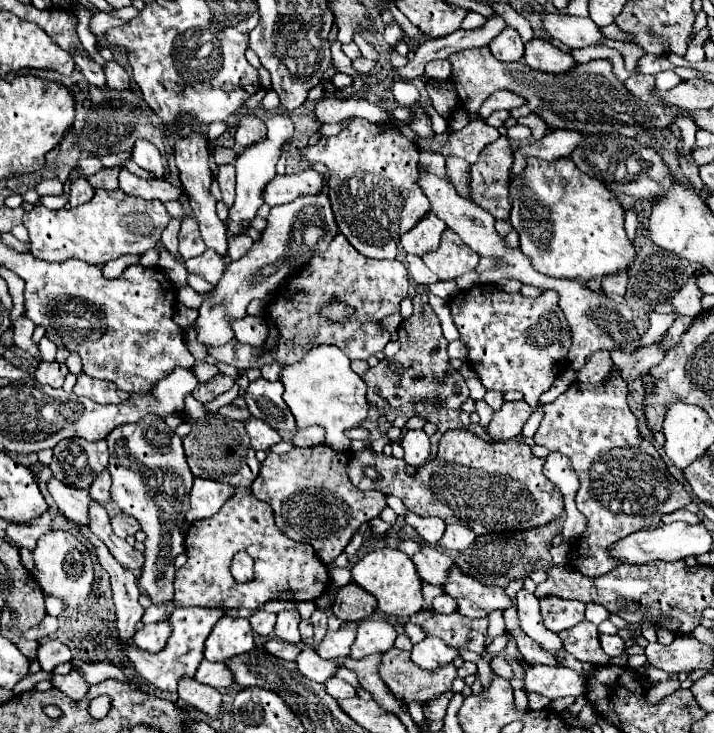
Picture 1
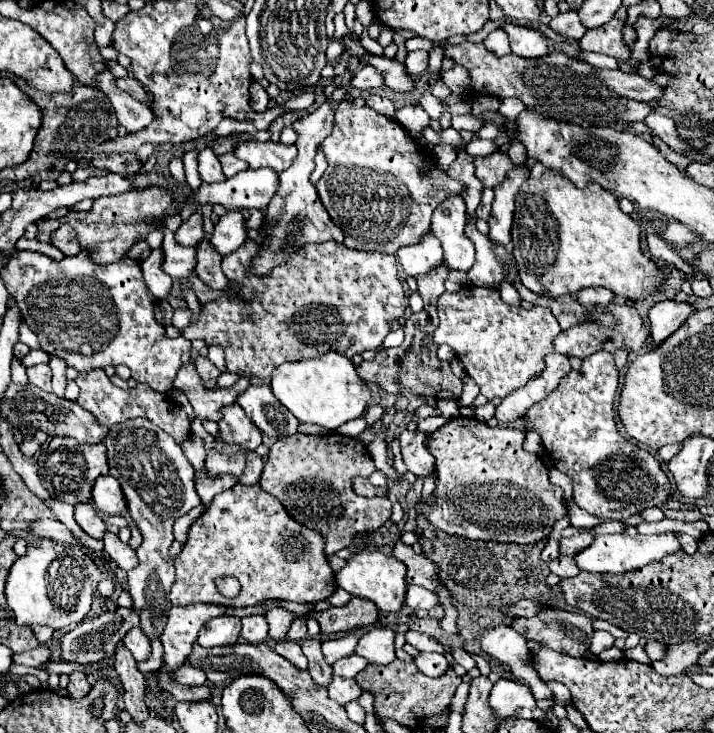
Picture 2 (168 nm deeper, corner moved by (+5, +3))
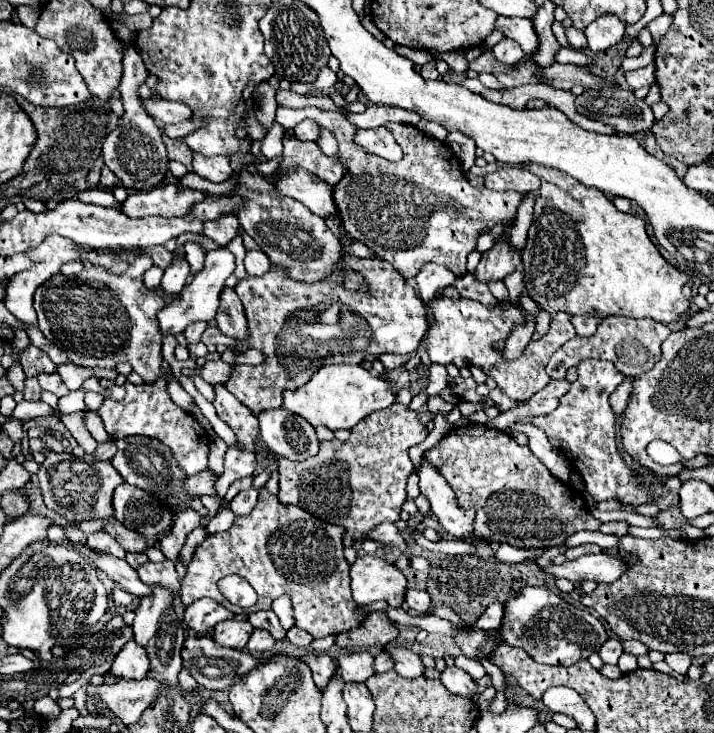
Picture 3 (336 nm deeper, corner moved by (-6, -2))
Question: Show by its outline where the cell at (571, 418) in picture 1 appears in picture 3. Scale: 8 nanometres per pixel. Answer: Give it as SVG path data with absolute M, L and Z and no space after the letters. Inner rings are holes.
M582 361L578 365L578 379L572 383L564 399L560 399L558 407L548 415L534 417L532 425L542 429L548 435L550 445L570 461L570 467L584 479L586 491L594 497L594 501L600 503L614 497L630 505L650 505L656 501L650 493L650 485L642 475L634 473L626 465L616 447L616 415L608 399L622 379L624 375L620 375L616 365L608 361Z

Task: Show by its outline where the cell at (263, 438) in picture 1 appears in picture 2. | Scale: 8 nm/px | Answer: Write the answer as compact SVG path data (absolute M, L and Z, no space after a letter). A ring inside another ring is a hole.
M239 404L223 406L217 424L223 444L239 444L247 450L255 450L261 444L261 432L249 422L249 418L245 418Z

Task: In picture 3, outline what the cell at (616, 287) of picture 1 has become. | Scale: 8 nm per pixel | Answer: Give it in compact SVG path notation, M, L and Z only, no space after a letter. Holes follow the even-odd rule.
M574 315L572 323L580 337L584 337L584 335L588 337L596 331L596 325L600 323L600 315Z

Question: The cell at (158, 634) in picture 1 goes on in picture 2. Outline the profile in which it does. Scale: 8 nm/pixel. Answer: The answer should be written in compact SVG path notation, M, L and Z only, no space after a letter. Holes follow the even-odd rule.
M133 628L131 632L127 632L127 636L123 638L123 646L133 654L137 662L143 662L151 656L151 642L149 638L145 638L145 634L141 634L139 628Z

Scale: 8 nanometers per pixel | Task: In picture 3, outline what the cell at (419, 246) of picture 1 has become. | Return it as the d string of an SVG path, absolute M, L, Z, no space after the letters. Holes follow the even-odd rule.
M424 263L422 269L416 275L416 283L418 283L418 295L424 303L428 303L428 299L434 299L434 293L440 287L452 285L456 279L456 275L452 271L448 271L446 267L440 267L436 263Z

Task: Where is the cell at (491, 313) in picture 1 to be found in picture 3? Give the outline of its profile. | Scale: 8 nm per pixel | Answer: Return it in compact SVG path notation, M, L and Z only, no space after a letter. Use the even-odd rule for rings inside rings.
M444 297L438 301L432 299L430 307L432 307L434 319L436 319L436 323L430 325L430 329L428 329L426 345L428 345L430 359L434 363L448 365L454 357L462 357L468 365L476 365L488 377L492 377L498 383L498 387L516 403L526 401L530 395L534 395L546 383L550 383L548 373L546 373L546 365L548 365L550 357L554 355L554 351L560 345L564 345L568 339L572 339L576 335L570 315L558 313L552 317L550 329L544 337L540 337L538 341L530 341L518 359L506 359L504 349L496 349L494 343L500 343L500 341L506 343L512 329L516 325L522 325L522 315L514 301L496 301L496 305L486 307L474 299Z

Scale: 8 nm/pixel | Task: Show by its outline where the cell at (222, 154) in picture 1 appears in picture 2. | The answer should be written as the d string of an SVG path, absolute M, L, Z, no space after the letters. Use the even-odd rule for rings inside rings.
M233 152L219 156L219 160L221 160L221 166L223 166L223 174L225 174L227 178L231 178L231 176L235 176L237 172L249 168L249 166L247 166L243 160L239 160Z

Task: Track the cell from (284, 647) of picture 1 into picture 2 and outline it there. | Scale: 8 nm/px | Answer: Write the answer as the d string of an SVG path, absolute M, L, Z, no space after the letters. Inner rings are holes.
M281 640L281 642L277 642L275 652L277 652L277 654L281 654L285 660L293 662L293 666L295 666L295 668L299 668L299 670L307 670L307 658L305 658L305 654L301 652L299 642Z

